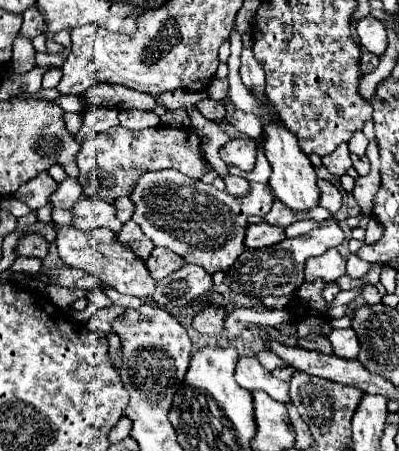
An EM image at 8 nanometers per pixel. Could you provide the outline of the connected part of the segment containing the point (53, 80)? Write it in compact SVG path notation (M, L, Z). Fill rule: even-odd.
M48 68L42 76L42 88L56 88L58 82L62 78L62 70L60 68Z

